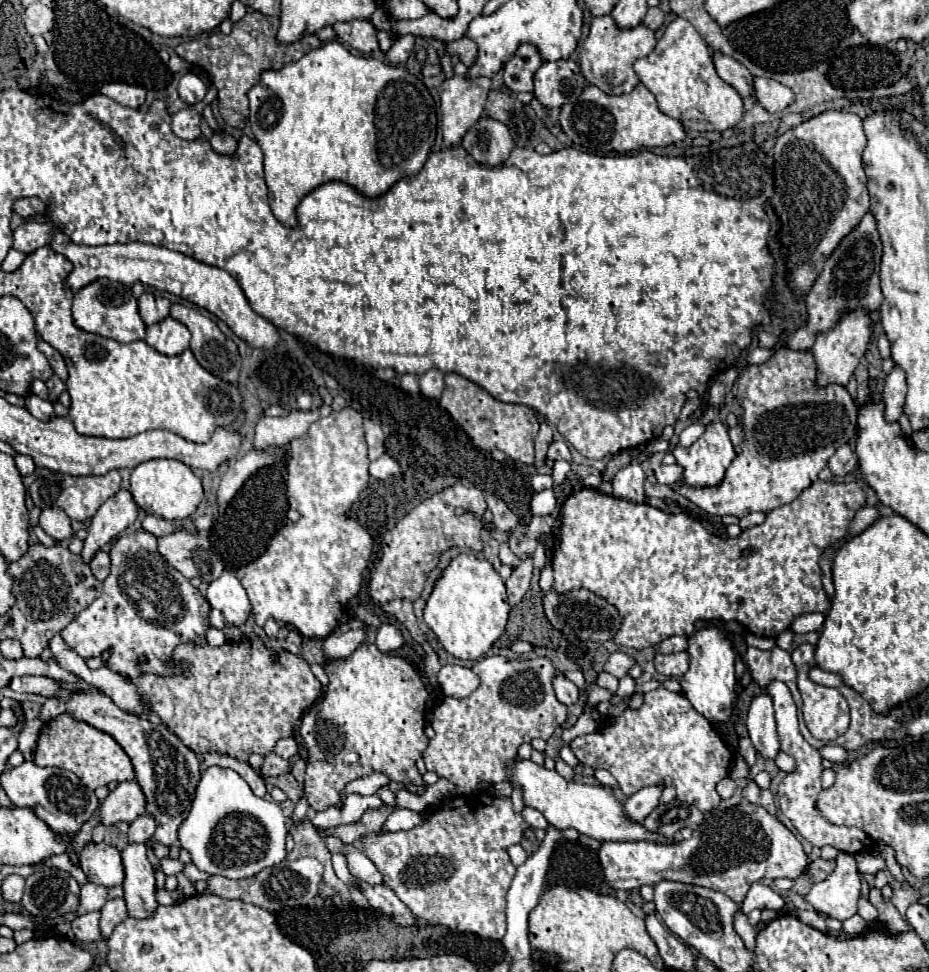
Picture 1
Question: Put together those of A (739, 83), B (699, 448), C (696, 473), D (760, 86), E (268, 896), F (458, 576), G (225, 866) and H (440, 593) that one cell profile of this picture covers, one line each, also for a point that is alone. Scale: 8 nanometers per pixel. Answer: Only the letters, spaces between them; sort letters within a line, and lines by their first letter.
A
B C
D
E
F H
G

